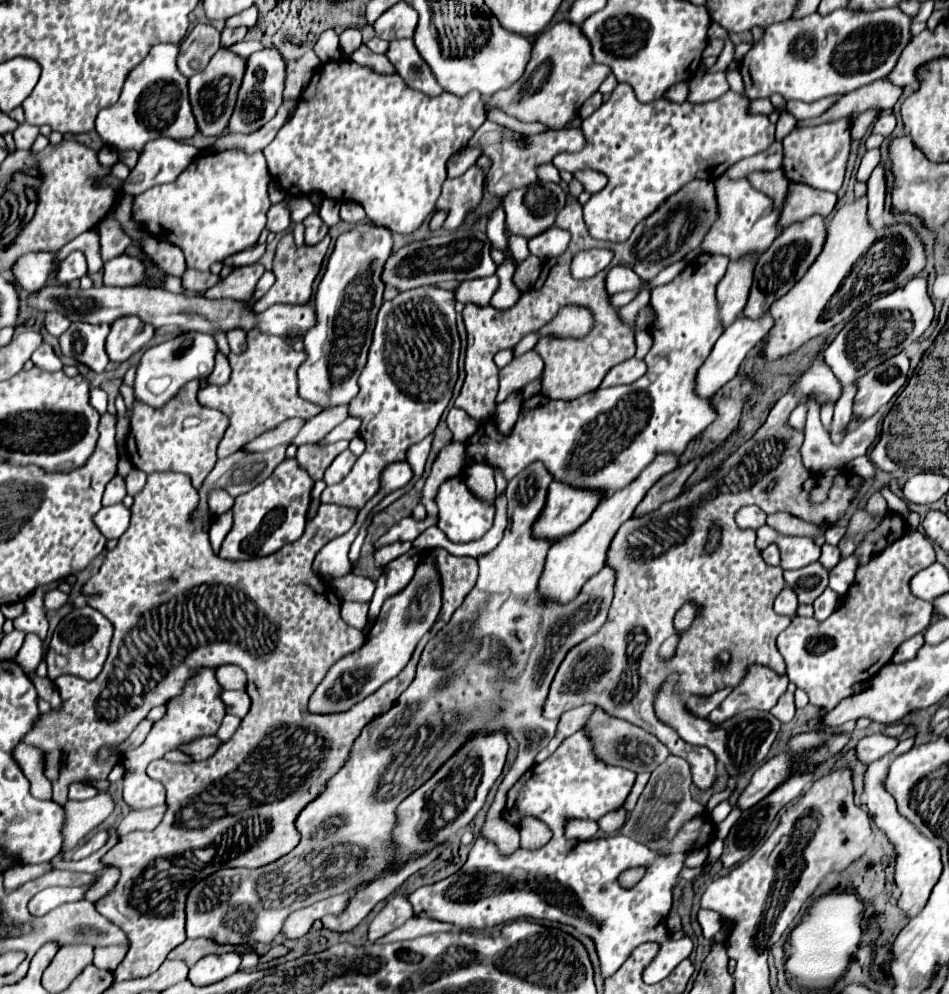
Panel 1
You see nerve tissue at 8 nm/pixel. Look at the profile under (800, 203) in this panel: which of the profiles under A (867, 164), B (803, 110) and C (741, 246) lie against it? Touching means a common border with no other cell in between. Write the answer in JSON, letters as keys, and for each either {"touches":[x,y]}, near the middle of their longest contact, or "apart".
{"A":"apart","B":"apart","C":{"touches":[780,216]}}

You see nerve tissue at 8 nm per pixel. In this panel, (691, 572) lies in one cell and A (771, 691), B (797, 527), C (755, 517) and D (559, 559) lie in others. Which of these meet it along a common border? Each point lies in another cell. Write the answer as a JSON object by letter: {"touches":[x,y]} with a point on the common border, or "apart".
{"A":{"touches":[759,666]},"B":{"touches":[797,518]},"C":{"touches":[740,508]},"D":{"touches":[612,538]}}

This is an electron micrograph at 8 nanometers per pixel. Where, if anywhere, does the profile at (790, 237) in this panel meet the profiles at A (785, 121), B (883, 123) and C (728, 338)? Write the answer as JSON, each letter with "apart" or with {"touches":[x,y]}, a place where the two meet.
{"A":"apart","B":"apart","C":{"touches":[755,317]}}

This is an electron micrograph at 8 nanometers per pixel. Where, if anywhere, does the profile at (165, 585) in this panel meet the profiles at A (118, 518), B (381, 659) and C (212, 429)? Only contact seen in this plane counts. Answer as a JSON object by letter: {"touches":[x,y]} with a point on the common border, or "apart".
{"A":{"touches":[129,523]},"B":{"touches":[383,683]},"C":{"touches":[177,472]}}

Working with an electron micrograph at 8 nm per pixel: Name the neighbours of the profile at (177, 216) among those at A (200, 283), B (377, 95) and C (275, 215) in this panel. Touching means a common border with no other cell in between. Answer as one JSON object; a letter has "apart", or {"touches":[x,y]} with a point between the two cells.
{"A":{"touches":[197,269]},"B":{"touches":[266,164]},"C":{"touches":[266,215]}}

